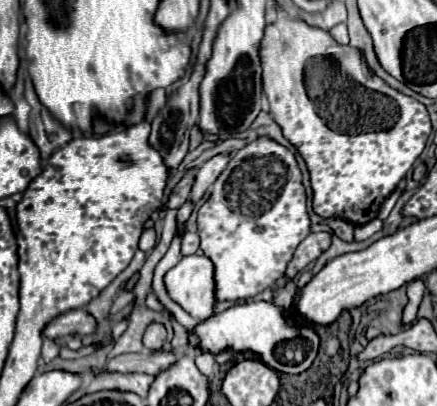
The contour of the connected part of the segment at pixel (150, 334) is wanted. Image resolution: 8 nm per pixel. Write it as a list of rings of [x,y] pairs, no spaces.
[[[151,322],[151,324],[147,326],[147,330],[145,330],[143,344],[145,344],[145,348],[157,350],[157,348],[163,346],[165,338],[167,338],[167,330],[165,330],[165,326],[159,324],[159,322]]]

